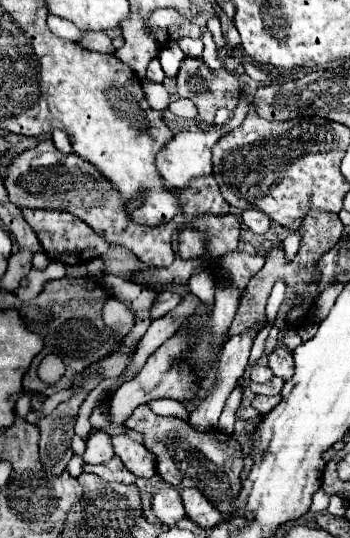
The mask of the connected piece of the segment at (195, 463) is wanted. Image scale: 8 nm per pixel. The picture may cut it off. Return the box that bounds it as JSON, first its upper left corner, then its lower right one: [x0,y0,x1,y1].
[124,405,242,515]

